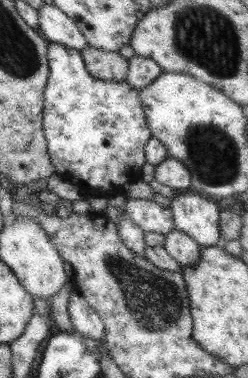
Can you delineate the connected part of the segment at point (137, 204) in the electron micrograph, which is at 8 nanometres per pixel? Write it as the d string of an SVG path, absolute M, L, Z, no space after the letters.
M127 198L124 211L145 232L165 236L175 229L172 211L154 201Z

